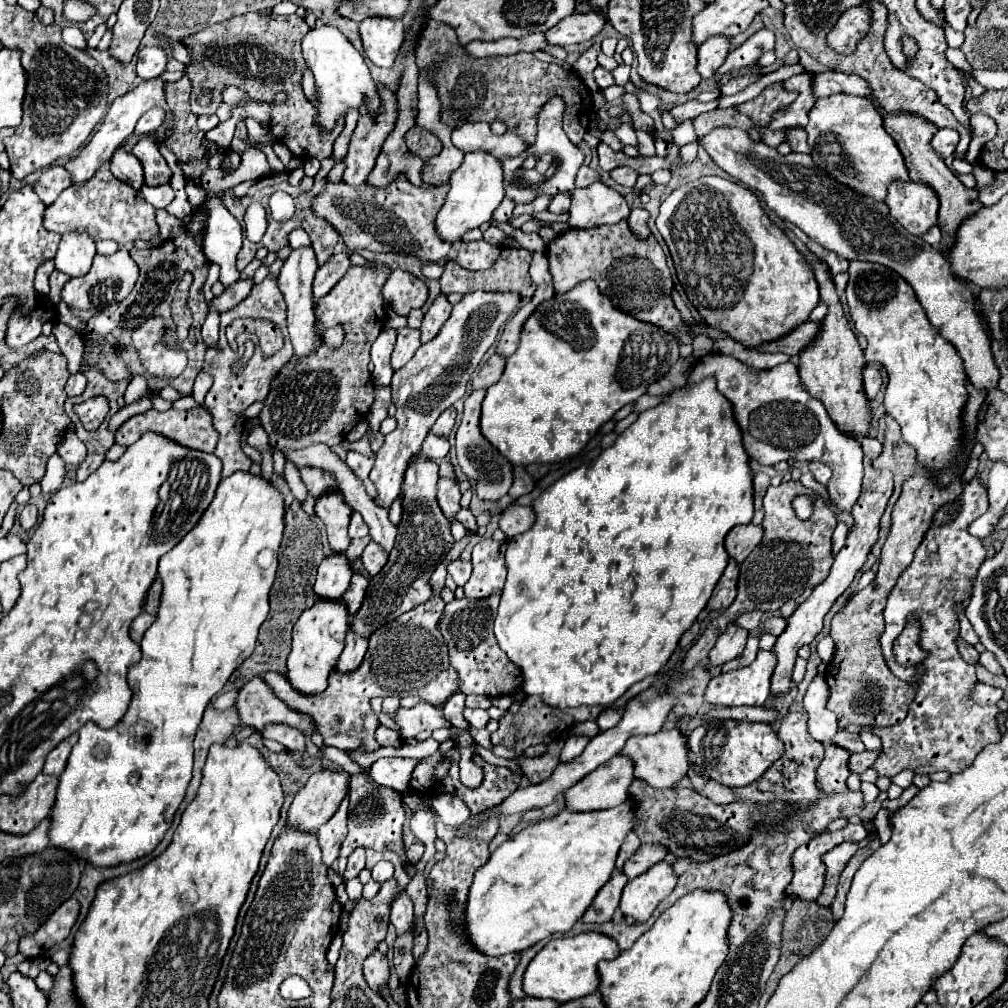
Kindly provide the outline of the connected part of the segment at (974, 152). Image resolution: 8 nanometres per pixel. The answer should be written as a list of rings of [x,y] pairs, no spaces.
[[[972,114],[970,126],[972,126],[972,142],[968,146],[964,160],[972,164],[972,162],[976,162],[976,156],[980,156],[980,148],[996,134],[996,124],[992,118],[988,118],[984,114]]]

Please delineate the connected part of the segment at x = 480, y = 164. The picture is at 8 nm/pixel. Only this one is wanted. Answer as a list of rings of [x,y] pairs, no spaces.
[[[486,152],[464,154],[462,166],[452,174],[446,202],[436,218],[436,230],[448,242],[460,240],[460,236],[466,230],[478,228],[482,222],[490,222],[502,198],[504,198],[504,174],[502,174],[500,160],[496,160],[492,154]]]

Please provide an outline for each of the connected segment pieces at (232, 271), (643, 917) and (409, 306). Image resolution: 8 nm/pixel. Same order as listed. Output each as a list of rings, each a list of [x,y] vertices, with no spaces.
[[[222,192],[210,194],[206,202],[212,214],[204,230],[204,254],[212,264],[220,266],[218,280],[224,286],[230,286],[240,278],[240,272],[236,270],[236,254],[242,248],[242,228],[240,222],[220,206],[220,194]]]
[[[654,864],[650,870],[636,876],[624,886],[620,900],[622,914],[634,918],[636,922],[646,922],[654,908],[674,890],[676,880],[678,876],[672,872],[670,864]]]
[[[394,270],[382,288],[382,296],[396,314],[408,316],[410,310],[422,308],[428,300],[428,286],[410,272]]]

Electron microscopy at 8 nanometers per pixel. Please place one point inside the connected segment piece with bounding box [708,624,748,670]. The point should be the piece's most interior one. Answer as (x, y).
(731, 643)

